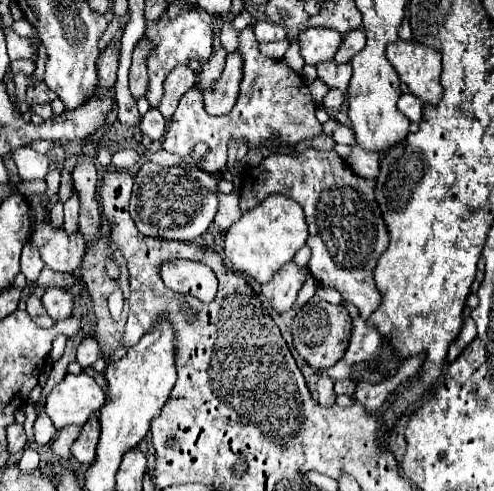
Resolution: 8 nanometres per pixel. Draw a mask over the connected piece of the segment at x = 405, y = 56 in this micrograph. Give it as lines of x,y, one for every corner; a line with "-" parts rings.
397,41
387,45
387,59
415,97
423,103
439,103
441,55
435,49
423,47
415,41

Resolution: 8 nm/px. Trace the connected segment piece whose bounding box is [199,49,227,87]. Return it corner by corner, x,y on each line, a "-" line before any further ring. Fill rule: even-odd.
223,49
213,51
213,55
211,55
209,61
205,63
203,71
199,73
199,87
201,87
201,85
209,85
209,81
219,79
219,75
221,75
221,71
223,71
223,67
225,67
225,57
227,57
227,53
225,53

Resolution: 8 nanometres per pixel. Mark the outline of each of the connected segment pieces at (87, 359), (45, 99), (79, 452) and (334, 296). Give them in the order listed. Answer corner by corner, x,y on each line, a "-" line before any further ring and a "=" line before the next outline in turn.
95,337
83,339
79,349
77,349
77,363
85,369
85,367
91,367
99,357
101,357
101,351
99,351
99,345
97,345
=
43,83
35,85
33,89
27,89
27,103
35,105
35,103
51,103
53,99
57,99
57,95
53,91
49,91
=
93,415
83,427
81,427
81,435
77,437
77,441
73,443
73,457
79,463
93,463
95,461
95,449
97,449
97,441
99,441
99,419
97,415
=
323,285
317,286
316,295
322,300
332,304
341,304
343,301
340,293
337,290
330,287
325,287

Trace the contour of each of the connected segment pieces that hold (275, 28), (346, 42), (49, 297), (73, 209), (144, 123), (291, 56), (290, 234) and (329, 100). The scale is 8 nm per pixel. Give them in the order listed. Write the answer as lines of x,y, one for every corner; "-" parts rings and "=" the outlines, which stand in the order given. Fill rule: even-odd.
259,21
255,27
255,37
259,43
273,43
273,41
283,41
287,37
285,29
279,23
269,23
269,21
=
351,29
349,33
343,35
343,41
341,41
341,47
339,51
335,53
335,61
337,63
351,63
353,55
359,53
359,49
365,45
365,33
363,29
=
47,287
45,295
41,297
47,313
51,315
53,321
61,321
71,317
73,311
73,295
67,289
59,289
59,287
=
73,191
73,195
63,203
65,209
65,223
63,223
63,231
65,233
77,233
79,229
79,195
77,191
=
149,109
141,117
141,131
149,135
153,141
161,141
165,133
165,117
157,109
=
297,39
289,43
289,49
287,49
287,53
285,53
285,63
287,63
289,67
293,67
293,69
295,69
295,73
303,75
303,71
301,71
301,69
303,69
303,65
305,65
305,61
301,57
=
271,195
261,201
255,209
247,211
227,233
225,233
225,255
237,271
253,277
261,285
289,261
307,241
307,223
303,209
297,201
285,195
=
331,89
323,99
323,107
325,109
337,109
343,105
343,101
345,101
345,95
341,95
337,89

